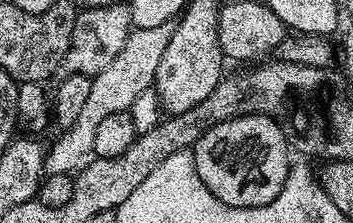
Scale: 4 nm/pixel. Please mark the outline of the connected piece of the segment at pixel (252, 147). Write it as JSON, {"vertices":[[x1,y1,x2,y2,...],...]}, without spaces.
{"vertices":[[239,115,206,129,191,148,198,177,218,201,231,207,261,207,278,193,288,176,290,144,279,123,269,115]]}

